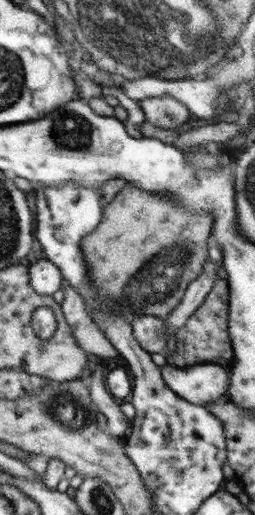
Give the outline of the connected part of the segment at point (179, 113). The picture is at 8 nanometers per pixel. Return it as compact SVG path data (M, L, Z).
M167 94L159 98L147 98L140 101L140 104L145 121L159 128L178 129L194 120L187 107Z

